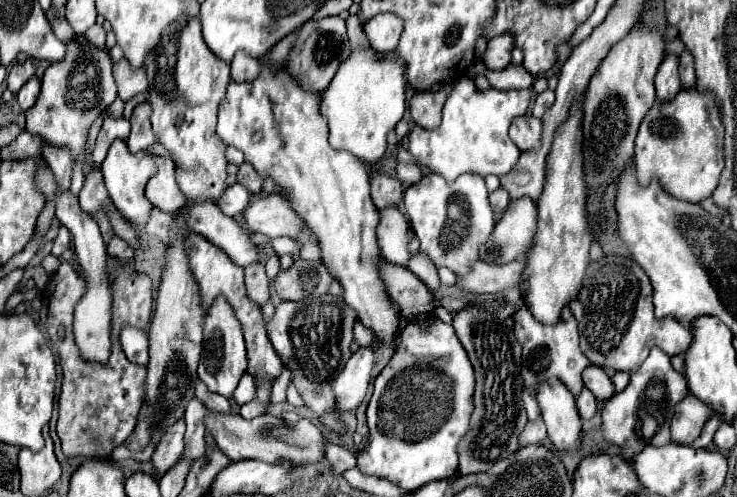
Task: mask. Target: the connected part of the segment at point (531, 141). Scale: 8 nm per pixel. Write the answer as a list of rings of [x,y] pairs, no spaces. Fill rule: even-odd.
[[[533,115],[519,117],[509,127],[509,137],[519,147],[521,153],[539,151],[541,145],[543,145],[541,135],[543,135],[543,123],[539,119],[535,119]]]

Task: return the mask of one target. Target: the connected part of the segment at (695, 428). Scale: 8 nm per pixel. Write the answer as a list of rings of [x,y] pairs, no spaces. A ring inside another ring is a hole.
[[[687,395],[675,409],[673,425],[671,425],[671,441],[681,445],[691,445],[701,435],[703,425],[715,415],[715,411],[697,401],[693,395]]]

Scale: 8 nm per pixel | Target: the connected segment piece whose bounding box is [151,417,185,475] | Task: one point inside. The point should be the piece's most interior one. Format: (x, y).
(167, 453)

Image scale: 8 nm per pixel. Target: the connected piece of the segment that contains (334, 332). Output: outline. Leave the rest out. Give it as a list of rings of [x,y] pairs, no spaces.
[[[329,293],[323,297],[309,297],[305,301],[283,301],[267,325],[267,337],[283,365],[291,371],[291,381],[297,387],[305,407],[317,415],[319,427],[337,437],[345,435],[347,425],[341,421],[335,405],[333,377],[351,357],[355,321],[357,313],[341,297],[333,297]]]

